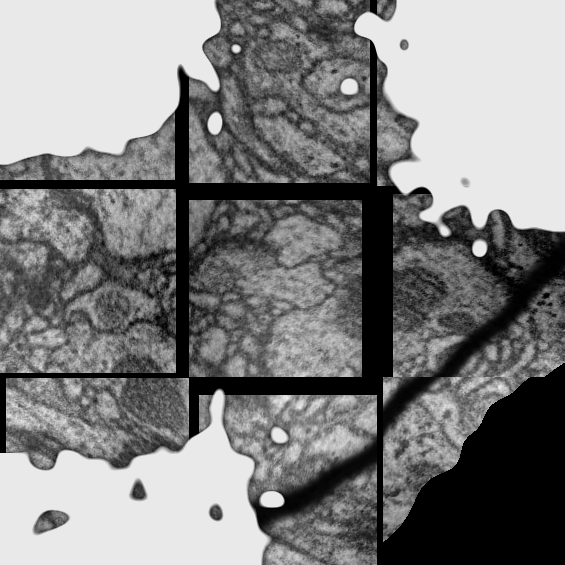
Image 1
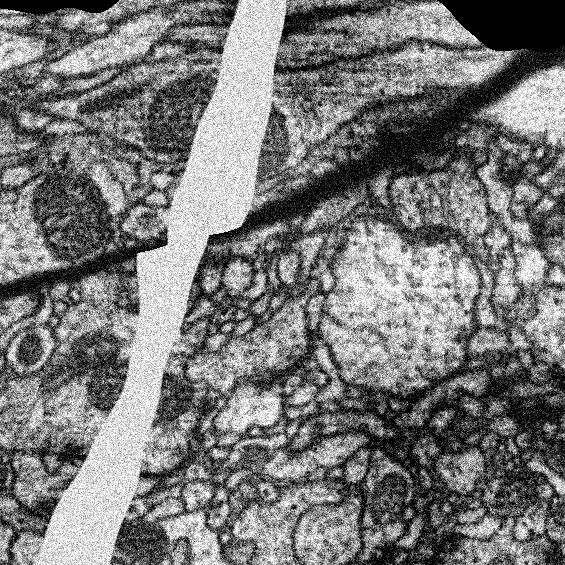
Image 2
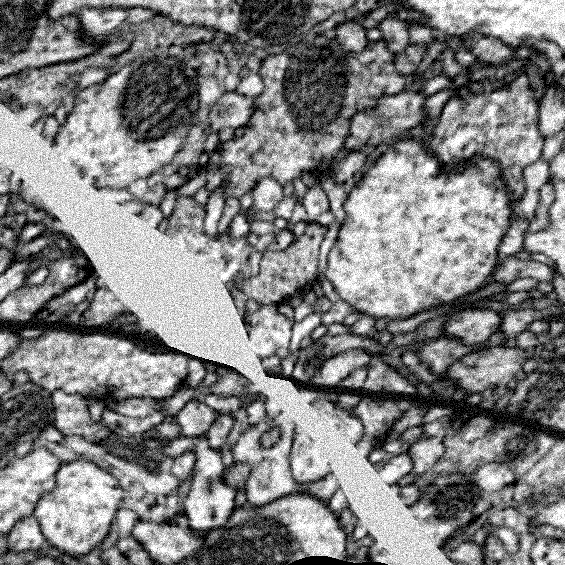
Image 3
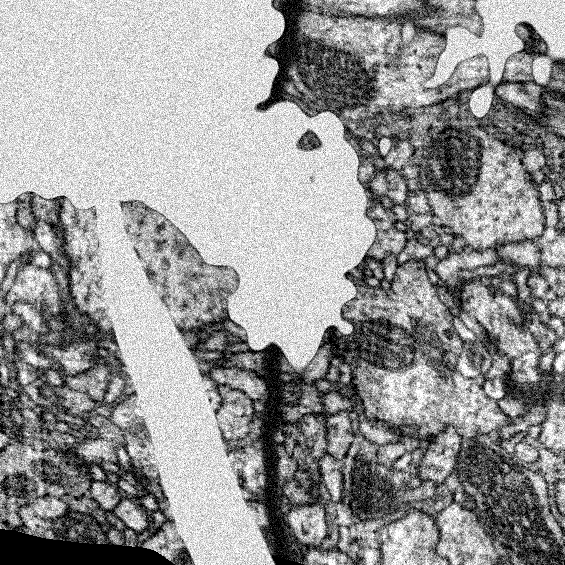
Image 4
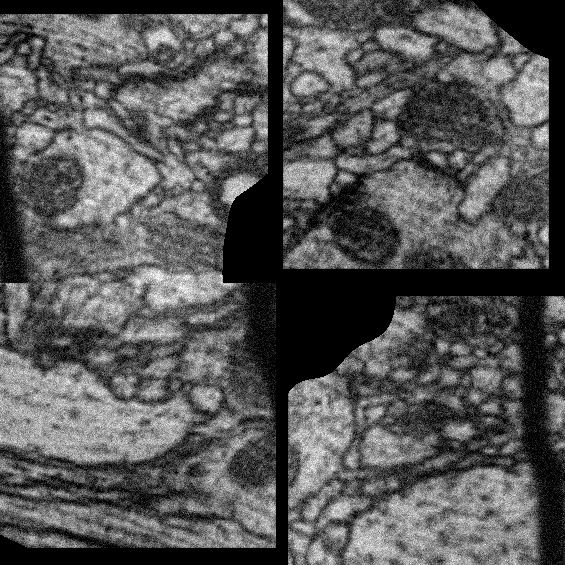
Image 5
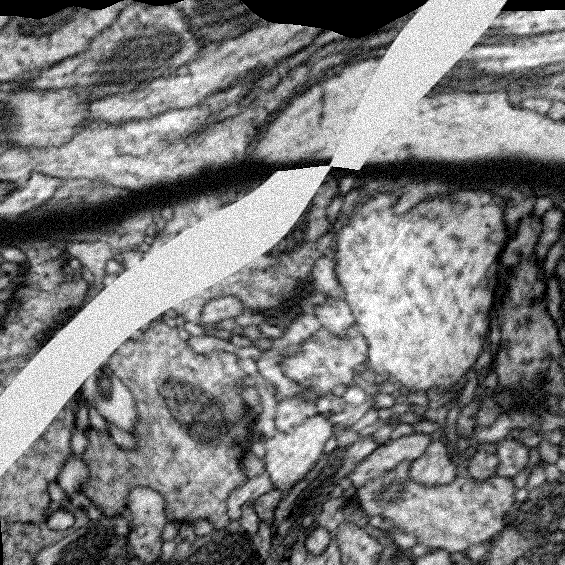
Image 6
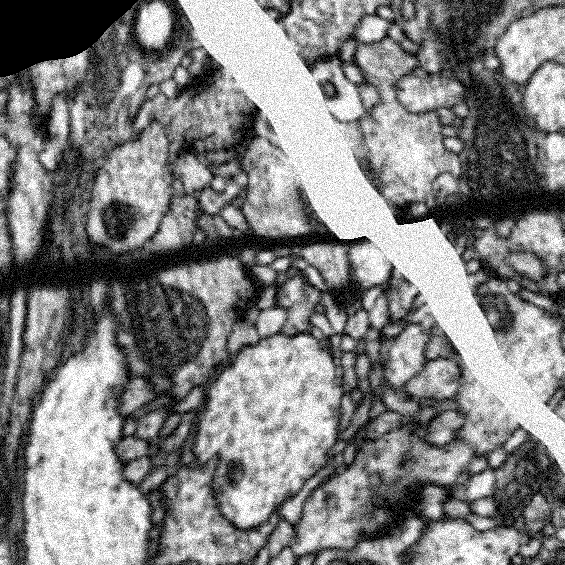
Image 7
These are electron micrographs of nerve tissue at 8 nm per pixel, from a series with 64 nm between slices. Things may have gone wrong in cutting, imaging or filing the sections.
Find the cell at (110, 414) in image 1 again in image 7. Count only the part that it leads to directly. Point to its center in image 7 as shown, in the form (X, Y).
(140, 394)

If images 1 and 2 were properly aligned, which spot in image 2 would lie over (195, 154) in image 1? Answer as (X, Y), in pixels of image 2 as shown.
(378, 369)

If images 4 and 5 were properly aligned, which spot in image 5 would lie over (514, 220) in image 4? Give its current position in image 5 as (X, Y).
(136, 167)

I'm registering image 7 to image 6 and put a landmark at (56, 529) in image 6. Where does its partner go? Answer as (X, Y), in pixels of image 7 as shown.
(417, 4)

